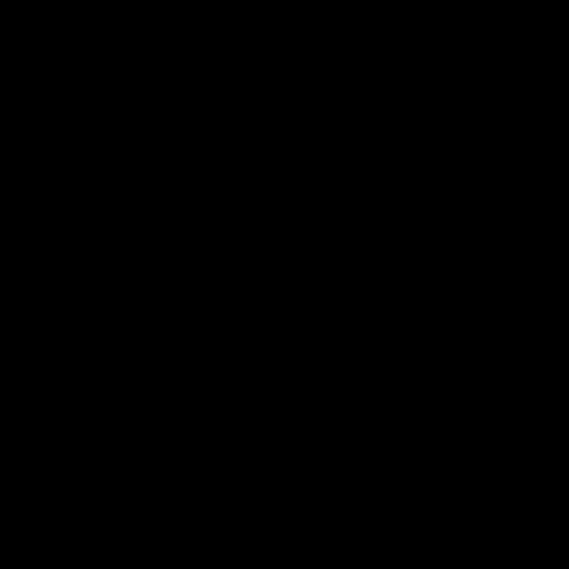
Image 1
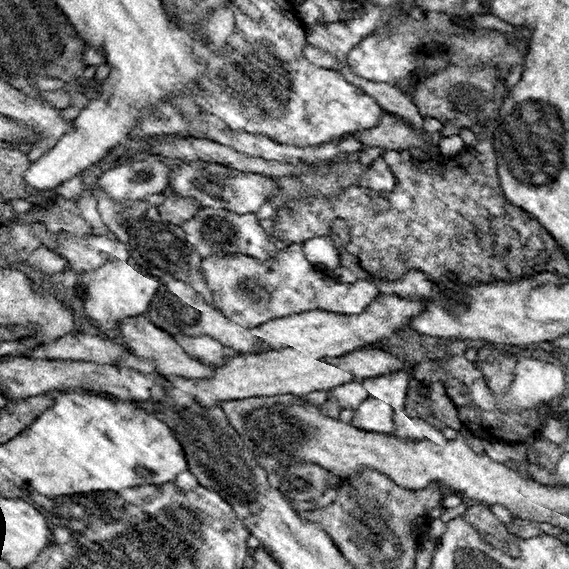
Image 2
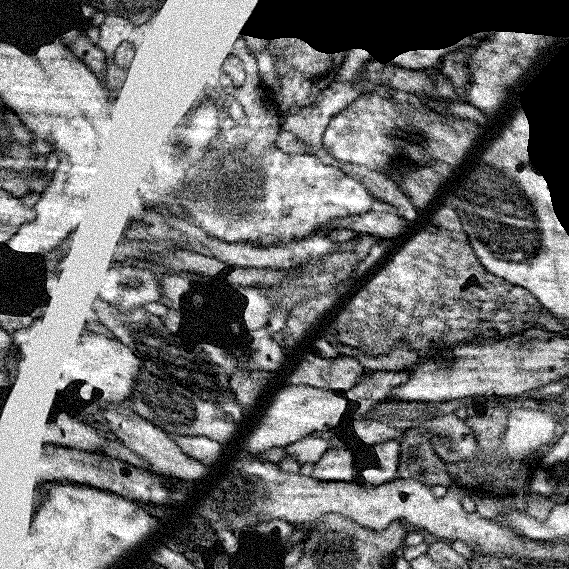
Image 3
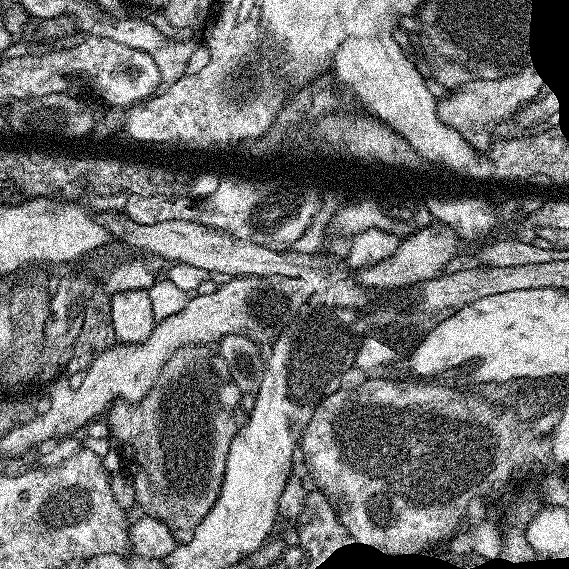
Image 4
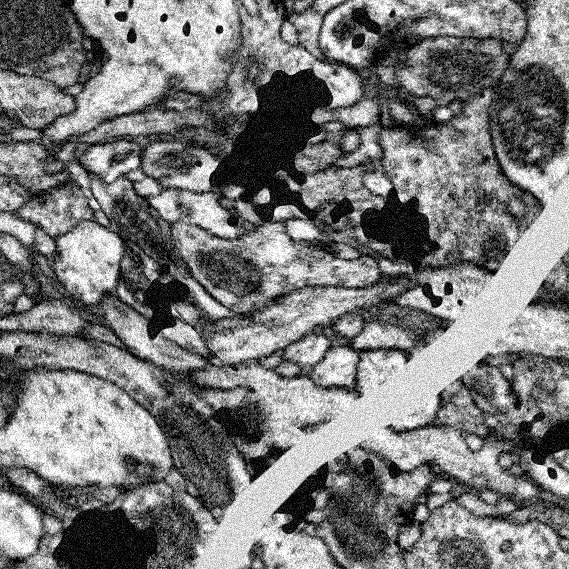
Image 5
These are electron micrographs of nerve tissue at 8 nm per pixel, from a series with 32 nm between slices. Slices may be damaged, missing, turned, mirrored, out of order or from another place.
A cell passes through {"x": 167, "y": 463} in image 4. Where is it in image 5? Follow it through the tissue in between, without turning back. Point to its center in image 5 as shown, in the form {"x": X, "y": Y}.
{"x": 373, "y": 527}

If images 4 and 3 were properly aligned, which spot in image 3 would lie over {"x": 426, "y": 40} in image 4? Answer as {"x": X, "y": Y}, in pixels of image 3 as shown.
{"x": 30, "y": 160}

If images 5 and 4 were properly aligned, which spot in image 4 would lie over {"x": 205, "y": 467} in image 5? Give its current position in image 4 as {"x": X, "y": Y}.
{"x": 315, "y": 360}

